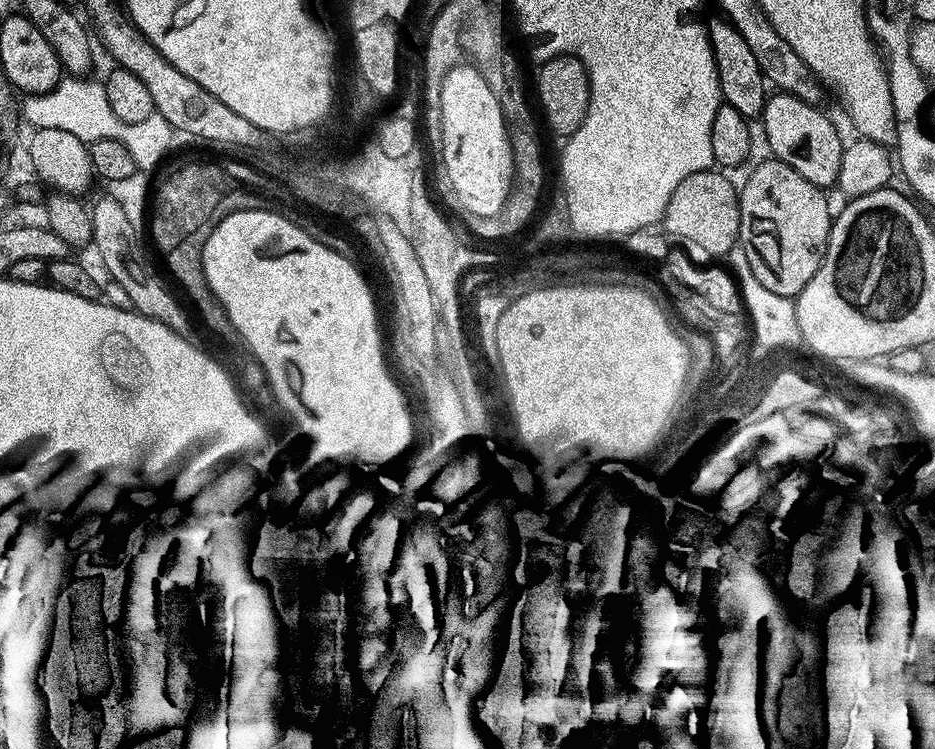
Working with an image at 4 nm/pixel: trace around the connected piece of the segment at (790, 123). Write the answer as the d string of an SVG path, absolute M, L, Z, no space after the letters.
M772 95L765 99L762 117L764 136L768 139L769 150L772 151L769 153L775 159L786 162L786 166L798 170L798 174L802 174L806 182L814 182L814 186L825 190L831 189L839 178L839 164L845 149L835 126L811 104L793 96Z

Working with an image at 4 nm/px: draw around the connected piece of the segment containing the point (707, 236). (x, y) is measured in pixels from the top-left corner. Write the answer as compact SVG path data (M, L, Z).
M709 170L690 174L690 178L682 178L678 182L678 190L670 194L670 202L666 202L666 210L662 221L662 228L665 233L681 249L687 250L693 257L705 256L706 261L716 260L719 256L724 256L733 247L737 247L740 239L740 197L738 195L737 185L732 185L724 176L725 173L720 170Z

